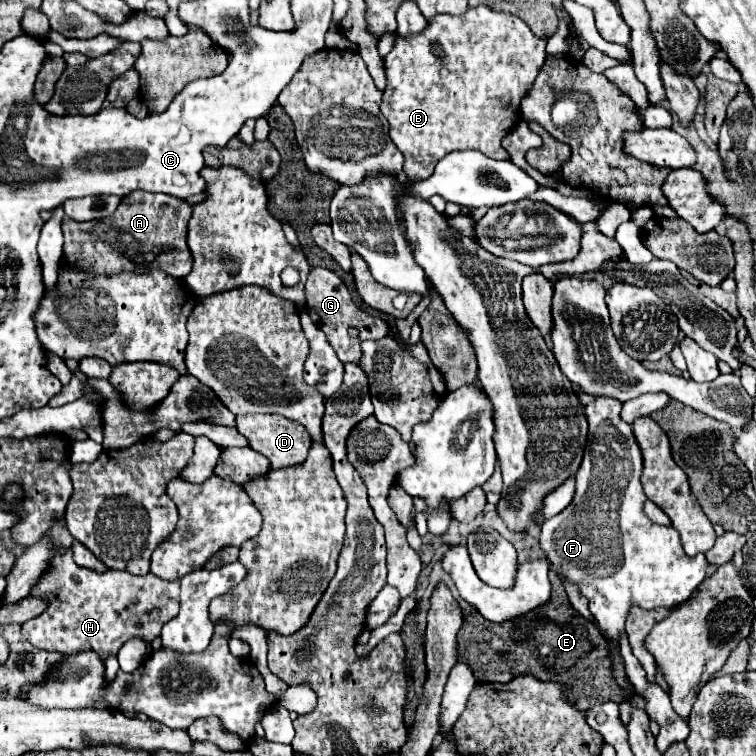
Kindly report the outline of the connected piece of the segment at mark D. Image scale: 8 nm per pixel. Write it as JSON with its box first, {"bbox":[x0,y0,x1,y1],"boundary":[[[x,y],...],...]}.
{"bbox":[236,414,312,470],"boundary":[[[248,414],[248,416],[238,416],[236,424],[238,424],[238,432],[248,440],[250,448],[264,454],[270,460],[272,470],[302,464],[308,456],[312,438],[308,436],[308,432],[304,430],[302,424],[296,424],[294,420],[288,420],[286,416],[280,416],[280,414]]]}

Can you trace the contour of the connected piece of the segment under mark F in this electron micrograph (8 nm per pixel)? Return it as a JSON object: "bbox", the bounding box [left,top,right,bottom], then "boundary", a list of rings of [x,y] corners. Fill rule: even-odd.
{"bbox":[540,396,708,690],"boundary":[[[600,396],[586,406],[584,412],[586,412],[590,430],[588,430],[588,444],[584,450],[584,460],[580,464],[580,470],[576,472],[576,496],[564,512],[560,512],[558,516],[542,524],[540,548],[544,550],[554,570],[560,570],[562,576],[576,582],[580,590],[584,592],[584,596],[588,598],[590,612],[598,620],[600,630],[606,634],[608,644],[610,644],[610,656],[614,662],[614,678],[626,690],[628,678],[626,678],[626,672],[622,668],[622,660],[616,648],[616,638],[624,632],[624,620],[628,616],[630,606],[652,610],[658,606],[672,608],[686,602],[690,594],[698,588],[698,584],[706,578],[708,562],[704,554],[696,554],[694,558],[686,556],[686,552],[682,550],[678,532],[674,528],[652,524],[642,512],[644,502],[646,502],[646,494],[640,484],[642,454],[634,438],[632,426],[620,418],[620,410],[622,410],[622,404],[606,396]]]}

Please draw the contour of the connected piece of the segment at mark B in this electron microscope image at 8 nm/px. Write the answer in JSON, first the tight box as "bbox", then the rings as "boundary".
{"bbox":[380,6,546,182],"boundary":[[[488,6],[468,8],[464,16],[440,14],[426,24],[424,32],[396,36],[392,50],[384,58],[386,88],[380,112],[390,122],[392,142],[406,158],[406,176],[412,182],[432,176],[436,162],[454,150],[472,148],[486,156],[508,160],[508,152],[500,142],[520,122],[520,98],[530,90],[544,64],[545,49],[546,40],[538,38],[522,19]]]}

